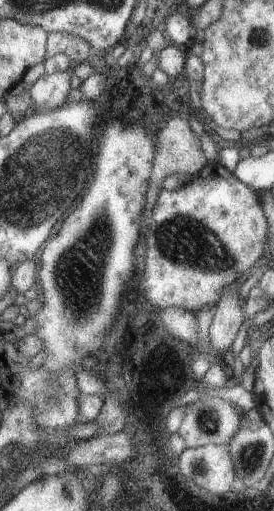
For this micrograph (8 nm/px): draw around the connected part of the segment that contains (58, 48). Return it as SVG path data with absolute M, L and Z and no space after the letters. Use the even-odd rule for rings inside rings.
M47 33L47 41L45 46L45 58L54 56L55 54L65 54L73 63L86 62L88 54L90 54L90 46L76 35L68 33Z

